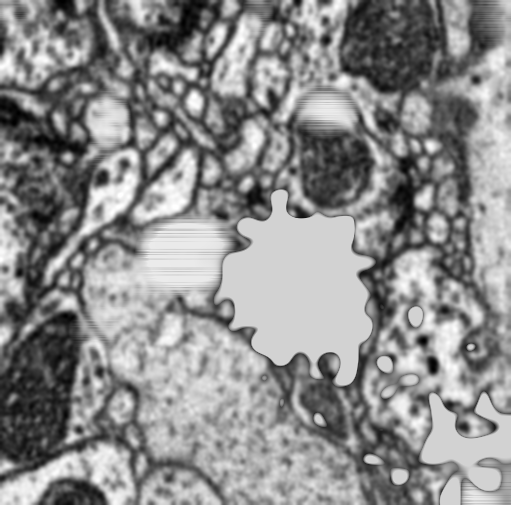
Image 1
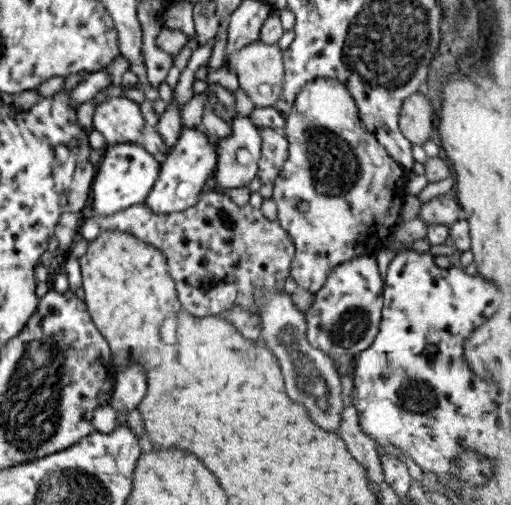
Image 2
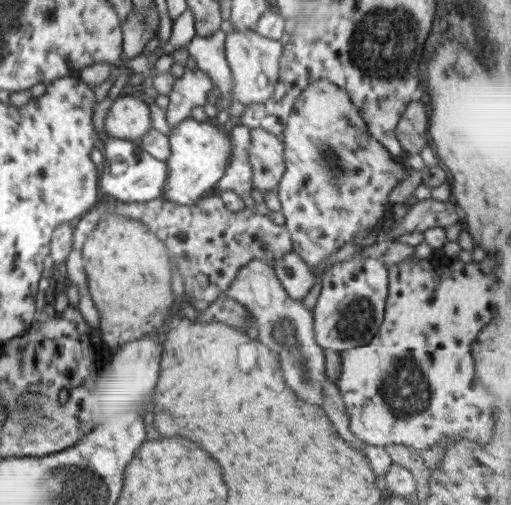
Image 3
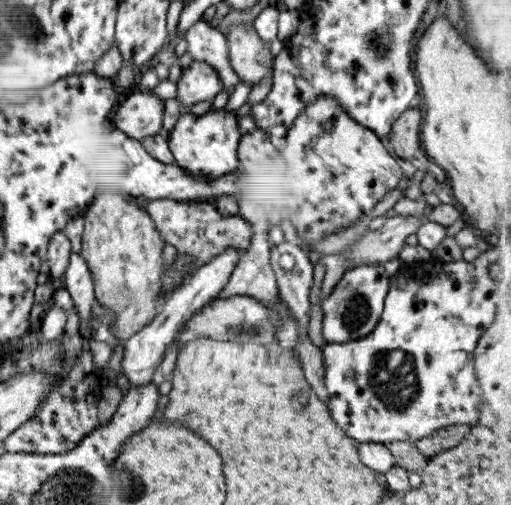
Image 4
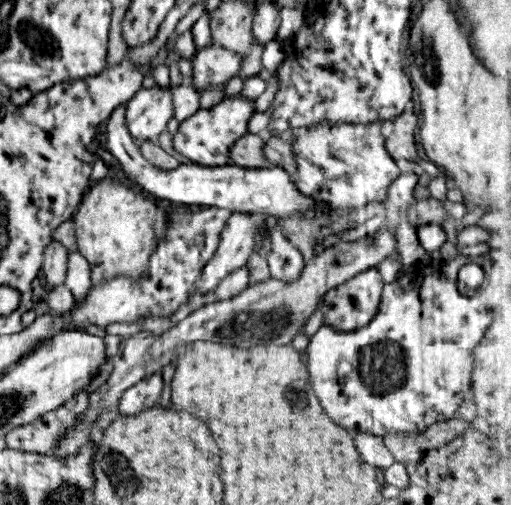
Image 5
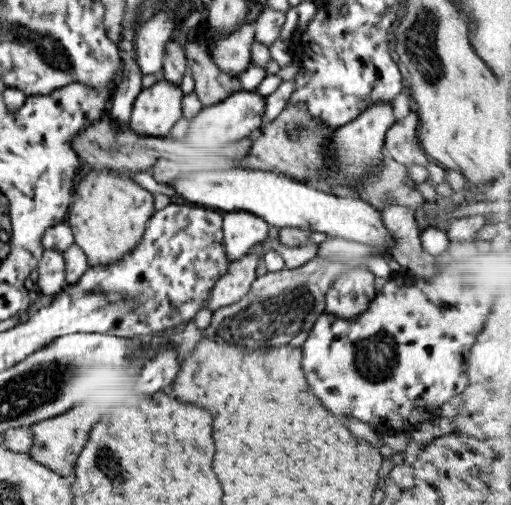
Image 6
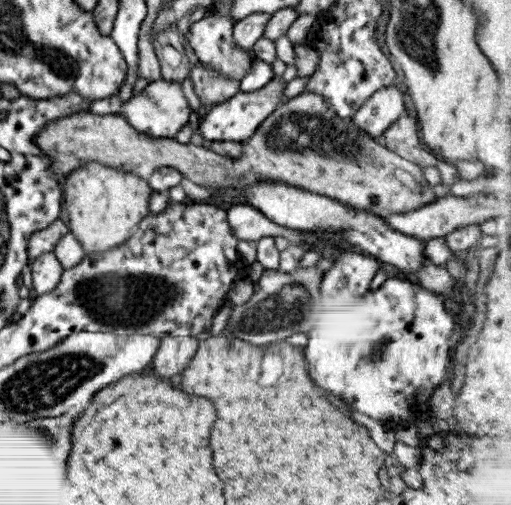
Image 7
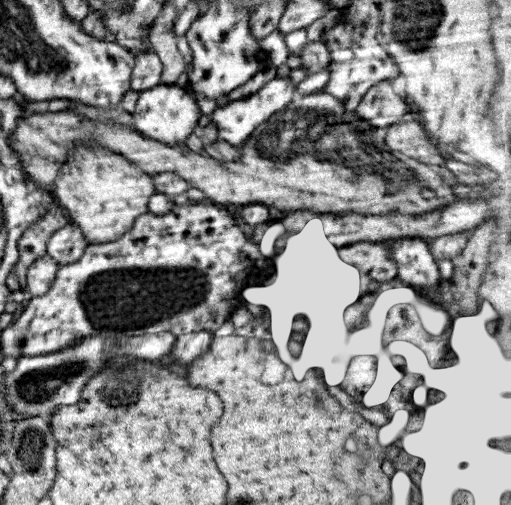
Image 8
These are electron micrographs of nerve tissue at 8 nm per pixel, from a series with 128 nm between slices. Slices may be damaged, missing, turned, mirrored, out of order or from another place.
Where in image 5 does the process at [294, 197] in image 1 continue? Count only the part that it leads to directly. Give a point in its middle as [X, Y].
[342, 167]

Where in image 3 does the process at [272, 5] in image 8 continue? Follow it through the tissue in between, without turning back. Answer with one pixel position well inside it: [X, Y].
[193, 88]

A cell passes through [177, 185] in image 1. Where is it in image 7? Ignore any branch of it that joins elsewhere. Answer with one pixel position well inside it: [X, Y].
[233, 121]

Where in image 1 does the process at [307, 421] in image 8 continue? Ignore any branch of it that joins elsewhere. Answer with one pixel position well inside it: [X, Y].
[207, 399]

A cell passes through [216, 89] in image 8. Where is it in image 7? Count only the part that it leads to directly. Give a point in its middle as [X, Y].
[211, 38]

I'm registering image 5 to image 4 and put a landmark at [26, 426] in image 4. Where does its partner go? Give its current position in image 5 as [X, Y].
[26, 426]

